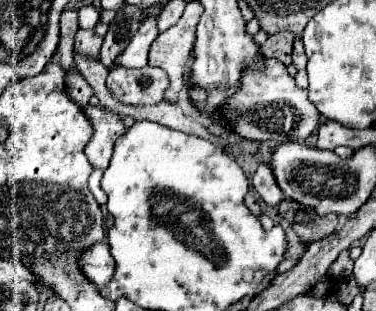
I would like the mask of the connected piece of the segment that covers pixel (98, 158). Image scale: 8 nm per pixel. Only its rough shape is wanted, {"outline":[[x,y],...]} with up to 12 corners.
{"outline":[[86,106],[94,126],[86,156],[94,168],[106,170],[114,142],[124,134],[116,114]]}

